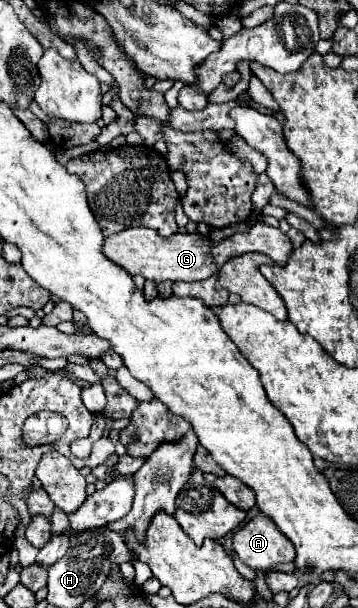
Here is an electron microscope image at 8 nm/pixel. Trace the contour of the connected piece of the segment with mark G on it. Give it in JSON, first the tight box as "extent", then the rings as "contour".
{"extent":[103,228,217,284],"contour":[[[129,228],[119,234],[107,236],[103,244],[103,254],[111,258],[115,264],[127,270],[129,276],[143,276],[145,280],[153,280],[155,284],[161,282],[195,282],[205,280],[213,274],[217,274],[217,268],[209,256],[211,242],[207,236],[201,234],[189,234],[189,232],[175,232],[173,238],[163,238],[153,230],[147,228]]]}

